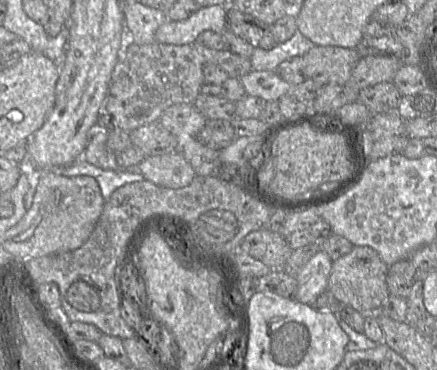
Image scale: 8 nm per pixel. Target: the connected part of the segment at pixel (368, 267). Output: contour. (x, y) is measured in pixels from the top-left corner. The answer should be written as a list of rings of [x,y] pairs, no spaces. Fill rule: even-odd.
[[[354,246],[349,253],[333,261],[327,290],[342,304],[364,314],[376,314],[390,295],[386,283],[387,268],[374,249],[368,246]]]

